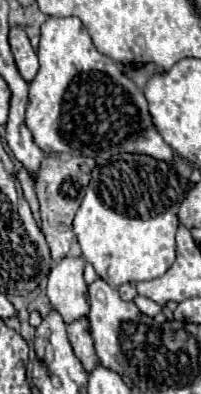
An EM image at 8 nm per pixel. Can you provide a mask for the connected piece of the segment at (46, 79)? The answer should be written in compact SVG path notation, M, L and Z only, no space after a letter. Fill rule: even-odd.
M48 18L42 24L38 58L40 70L30 82L26 126L42 152L82 154L90 158L138 152L166 160L170 170L174 170L174 150L154 128L144 92L118 64L94 48L80 18Z

